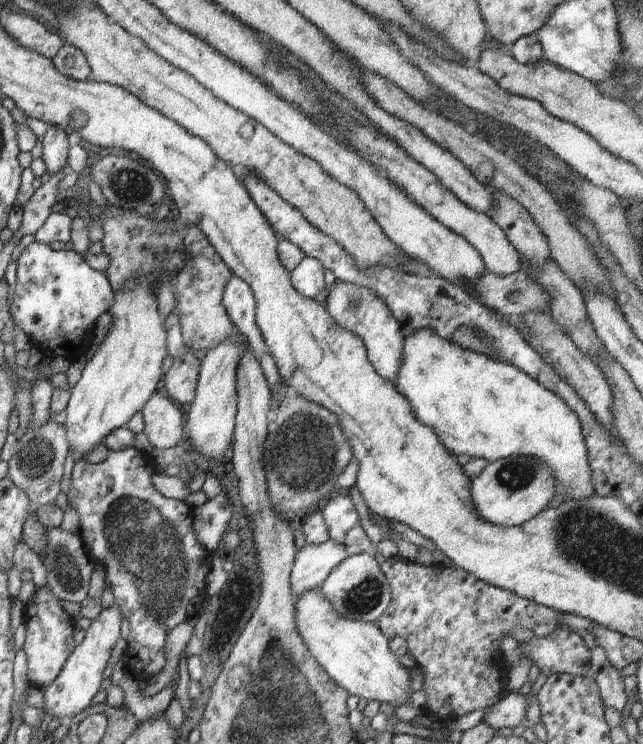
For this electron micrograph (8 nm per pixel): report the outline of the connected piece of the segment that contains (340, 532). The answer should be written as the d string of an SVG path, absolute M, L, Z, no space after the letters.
M337 491L336 496L324 506L321 511L328 530L329 539L344 544L346 534L350 532L356 524L359 524L359 514L356 506L348 496L344 496L342 491Z

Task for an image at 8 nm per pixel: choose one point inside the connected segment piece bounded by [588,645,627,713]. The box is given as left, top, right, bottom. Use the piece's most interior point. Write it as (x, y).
(610, 683)

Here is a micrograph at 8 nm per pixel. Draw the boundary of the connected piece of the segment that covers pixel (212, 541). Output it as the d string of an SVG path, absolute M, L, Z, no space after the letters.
M221 492L200 508L193 509L193 526L196 538L208 551L222 547L225 527L232 517L232 505L227 494Z

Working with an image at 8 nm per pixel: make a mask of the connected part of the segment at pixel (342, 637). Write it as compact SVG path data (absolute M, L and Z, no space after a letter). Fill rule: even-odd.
M320 589L300 594L294 603L296 610L296 628L304 638L308 652L314 660L326 670L330 679L349 695L360 699L391 704L394 711L408 704L414 692L411 692L412 678L398 658L390 650L390 639L374 626L374 623L346 620L339 617L332 604L324 600Z

